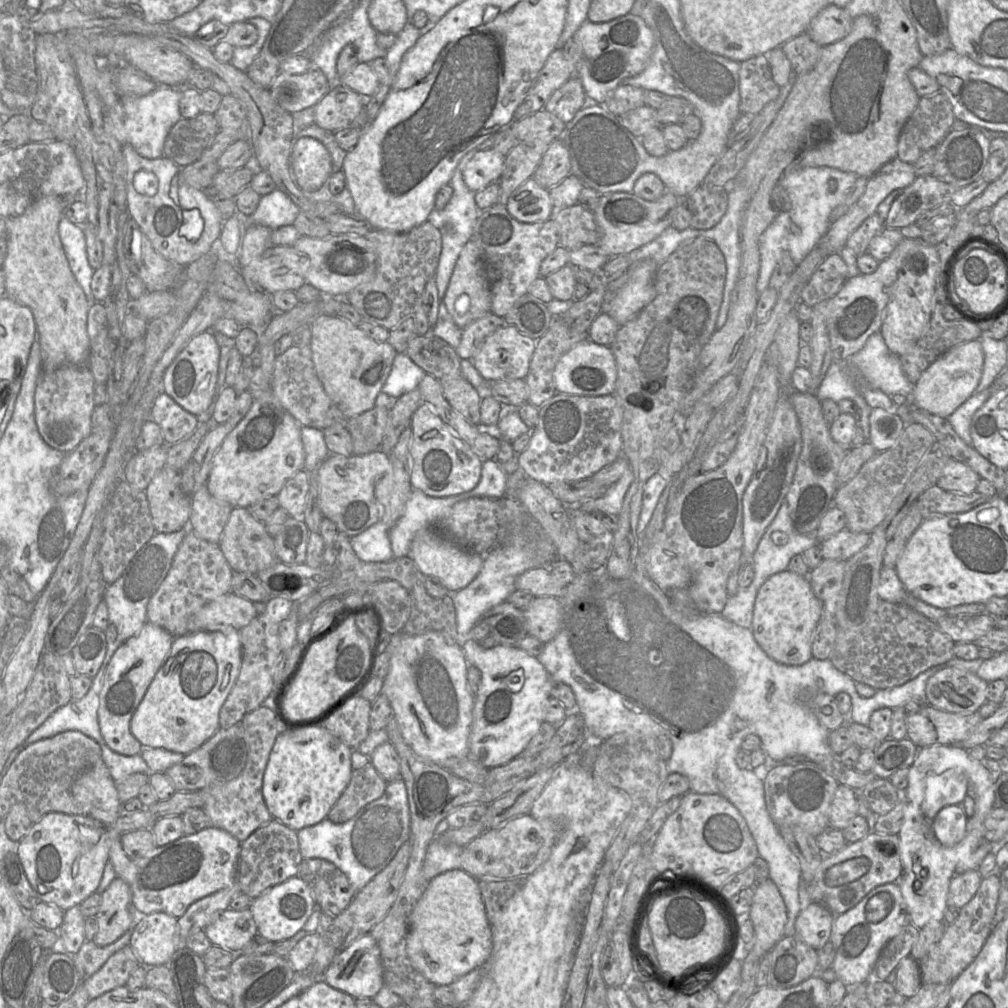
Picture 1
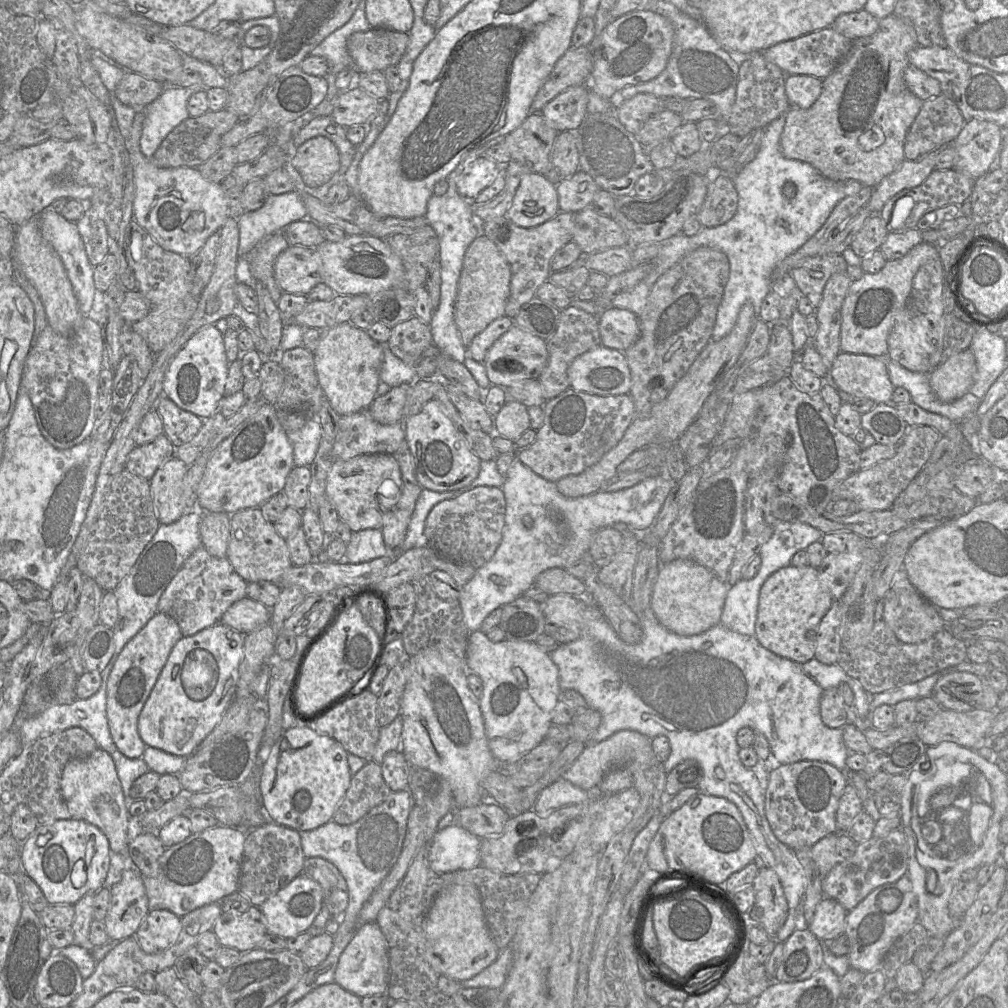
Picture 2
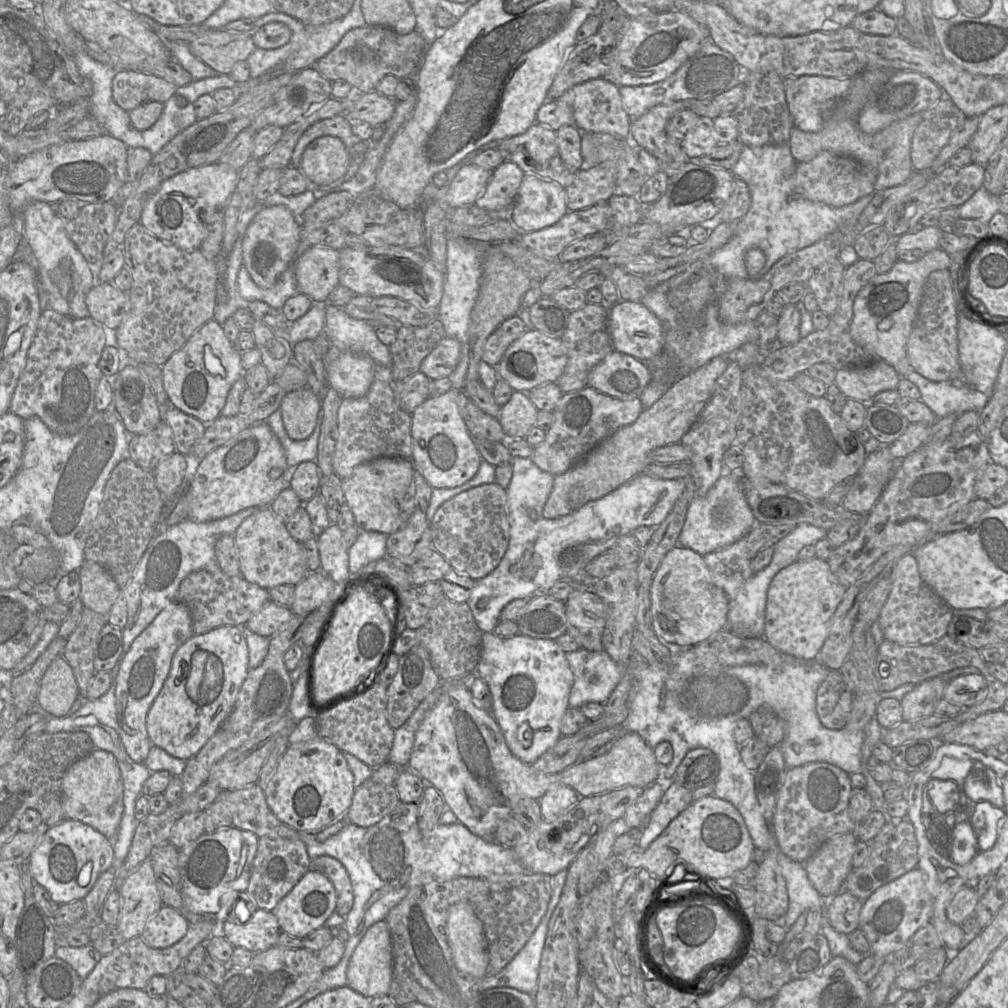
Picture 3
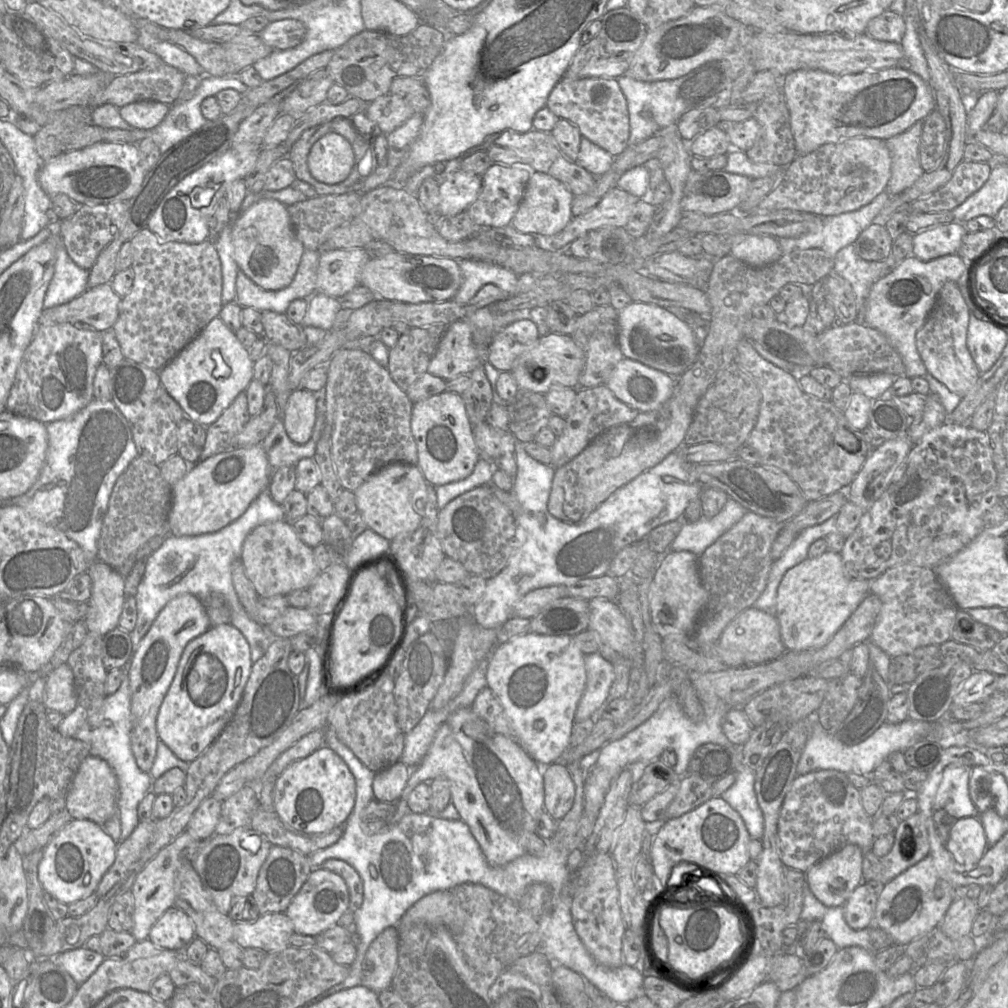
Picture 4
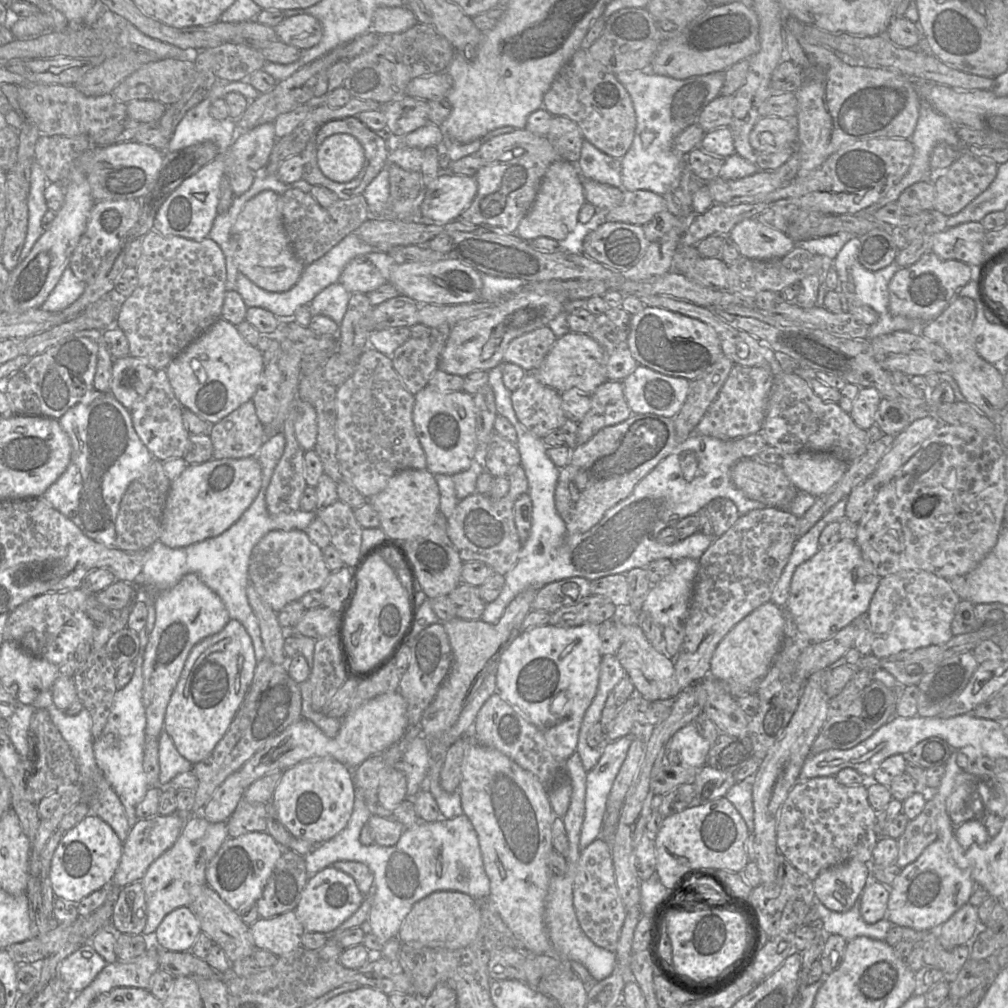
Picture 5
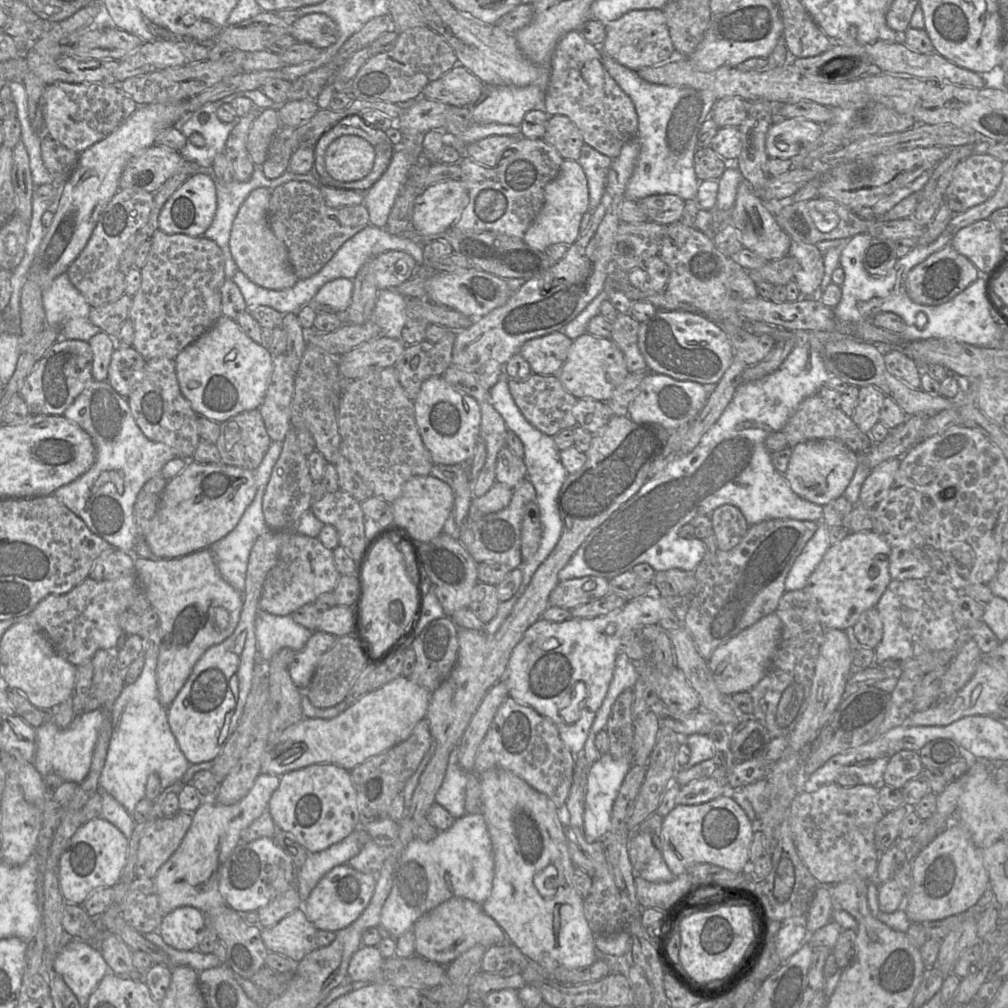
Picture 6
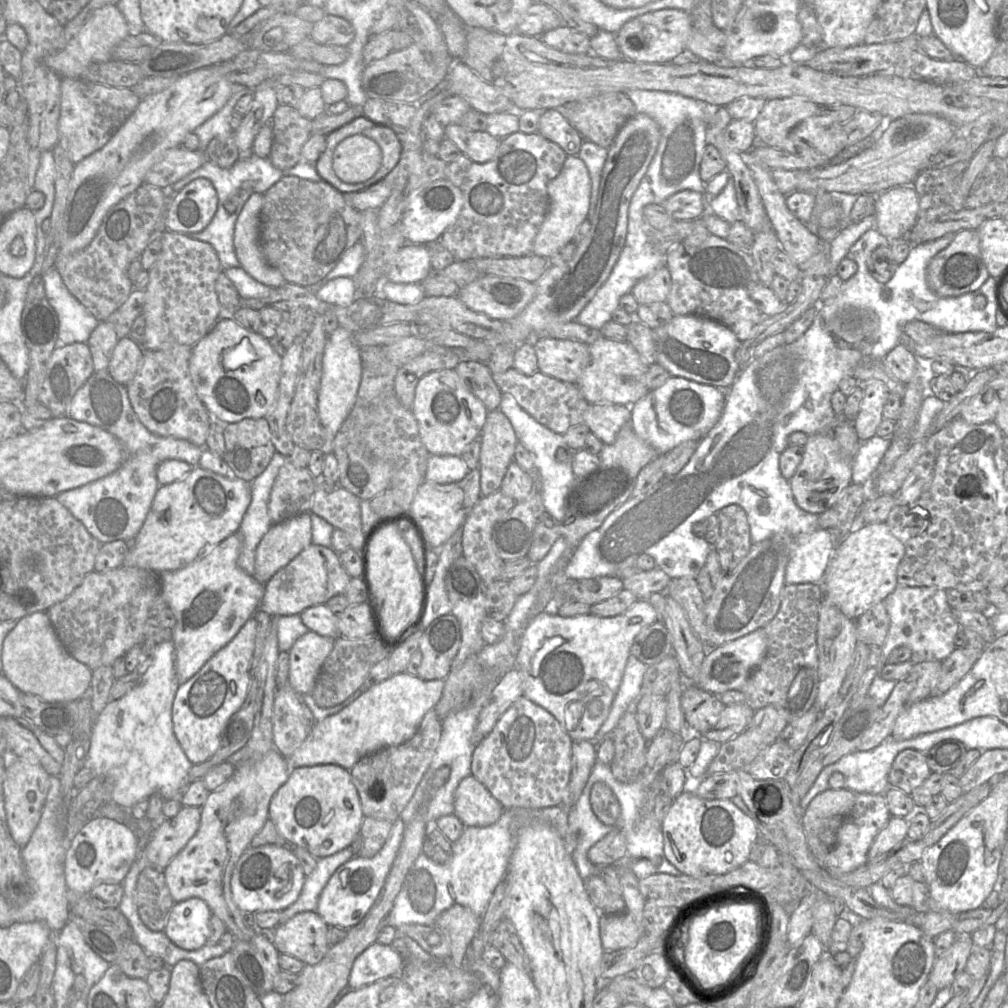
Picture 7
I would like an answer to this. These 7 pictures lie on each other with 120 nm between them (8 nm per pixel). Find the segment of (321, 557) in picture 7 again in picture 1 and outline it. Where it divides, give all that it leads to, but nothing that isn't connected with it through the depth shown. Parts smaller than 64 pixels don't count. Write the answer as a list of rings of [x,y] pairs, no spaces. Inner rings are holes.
[[[232,508],[218,545],[233,572],[257,574],[278,561],[274,537],[266,531],[264,523],[252,516],[248,508]]]

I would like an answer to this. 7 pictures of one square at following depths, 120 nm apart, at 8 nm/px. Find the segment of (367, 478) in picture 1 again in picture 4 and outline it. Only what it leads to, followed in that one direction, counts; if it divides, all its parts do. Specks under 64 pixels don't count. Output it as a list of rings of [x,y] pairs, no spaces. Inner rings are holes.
[[[390,463],[372,474],[365,482],[354,491],[358,512],[363,517],[368,528],[382,537],[392,541],[399,536],[405,536],[418,529],[422,516],[414,508],[414,501],[419,498],[427,503],[428,482],[417,465],[408,463]]]

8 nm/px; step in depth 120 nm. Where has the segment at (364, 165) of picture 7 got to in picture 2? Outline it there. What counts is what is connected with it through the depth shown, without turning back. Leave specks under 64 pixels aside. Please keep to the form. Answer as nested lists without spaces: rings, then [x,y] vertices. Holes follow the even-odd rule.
[[[316,136],[297,148],[292,140],[289,161],[283,168],[295,181],[295,191],[305,192],[324,202],[329,188],[344,180],[345,173],[334,176],[339,167],[340,157],[335,144],[326,137]]]

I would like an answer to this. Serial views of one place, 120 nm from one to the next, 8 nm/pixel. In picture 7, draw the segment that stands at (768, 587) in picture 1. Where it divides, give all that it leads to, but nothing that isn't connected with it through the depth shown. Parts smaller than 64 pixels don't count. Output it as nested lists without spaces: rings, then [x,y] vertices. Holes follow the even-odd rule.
[[[885,522],[858,524],[832,553],[822,581],[825,596],[855,621],[898,586],[897,568],[904,553],[904,545]]]

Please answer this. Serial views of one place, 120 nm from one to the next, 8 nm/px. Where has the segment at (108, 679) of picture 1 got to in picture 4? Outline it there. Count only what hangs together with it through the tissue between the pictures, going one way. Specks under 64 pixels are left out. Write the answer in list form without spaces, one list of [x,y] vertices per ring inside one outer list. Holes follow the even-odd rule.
[[[189,593],[180,594],[170,600],[160,611],[149,631],[141,640],[138,649],[129,661],[128,676],[131,687],[130,732],[131,749],[139,769],[149,773],[160,741],[156,721],[159,708],[173,681],[177,666],[186,645],[211,627],[201,600]]]

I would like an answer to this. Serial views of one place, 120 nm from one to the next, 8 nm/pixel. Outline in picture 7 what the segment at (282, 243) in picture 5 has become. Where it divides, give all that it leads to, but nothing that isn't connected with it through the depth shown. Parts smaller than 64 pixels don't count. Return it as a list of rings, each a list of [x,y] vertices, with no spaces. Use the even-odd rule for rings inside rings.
[[[252,193],[240,212],[234,229],[234,248],[241,267],[255,280],[279,287],[286,282],[282,273],[265,259],[259,243],[263,194]]]

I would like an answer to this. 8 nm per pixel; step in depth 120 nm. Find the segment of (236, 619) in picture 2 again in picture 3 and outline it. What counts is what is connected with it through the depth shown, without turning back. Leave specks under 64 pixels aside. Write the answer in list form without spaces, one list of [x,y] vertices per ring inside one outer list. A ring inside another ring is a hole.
[[[268,601],[245,626],[258,635],[270,638],[293,616],[289,607]]]

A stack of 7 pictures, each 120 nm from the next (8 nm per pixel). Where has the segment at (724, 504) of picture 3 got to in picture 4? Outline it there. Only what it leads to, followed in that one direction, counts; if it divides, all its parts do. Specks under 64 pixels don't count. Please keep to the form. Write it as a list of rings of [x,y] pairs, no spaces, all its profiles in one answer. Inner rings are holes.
[[[728,497],[724,507],[716,516],[712,518],[702,516],[694,523],[684,522],[669,551],[689,551],[699,557],[746,512],[748,512],[746,508]]]

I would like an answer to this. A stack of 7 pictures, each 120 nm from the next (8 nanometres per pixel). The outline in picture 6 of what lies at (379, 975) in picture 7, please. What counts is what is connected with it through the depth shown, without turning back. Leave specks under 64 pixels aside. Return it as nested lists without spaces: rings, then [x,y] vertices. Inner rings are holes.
[[[361,946],[351,958],[348,967],[349,980],[355,983],[369,983],[384,961],[376,946]]]

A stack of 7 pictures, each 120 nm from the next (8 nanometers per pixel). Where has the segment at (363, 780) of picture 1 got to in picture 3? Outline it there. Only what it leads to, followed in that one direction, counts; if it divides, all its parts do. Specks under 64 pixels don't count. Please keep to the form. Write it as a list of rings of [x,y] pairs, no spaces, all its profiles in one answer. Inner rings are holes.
[[[370,777],[355,788],[345,817],[350,824],[369,827],[381,821],[399,803],[394,785],[377,783]]]

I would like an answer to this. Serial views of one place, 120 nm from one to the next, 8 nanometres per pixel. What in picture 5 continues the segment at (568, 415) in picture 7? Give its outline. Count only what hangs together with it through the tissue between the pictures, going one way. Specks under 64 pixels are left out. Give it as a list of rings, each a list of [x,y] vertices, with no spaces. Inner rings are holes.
[[[526,374],[520,386],[511,392],[511,401],[519,422],[540,439],[552,430],[559,429],[566,420],[561,406],[561,394],[540,383],[532,374]]]

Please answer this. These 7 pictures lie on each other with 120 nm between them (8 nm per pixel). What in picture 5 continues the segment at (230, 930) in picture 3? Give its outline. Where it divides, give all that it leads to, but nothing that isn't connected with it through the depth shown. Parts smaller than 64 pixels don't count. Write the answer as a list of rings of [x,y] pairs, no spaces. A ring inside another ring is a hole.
[[[287,911],[268,919],[258,918],[249,926],[256,949],[267,950],[277,957],[280,957],[288,955],[299,947],[303,947],[301,944],[301,938],[305,929],[294,911]]]

